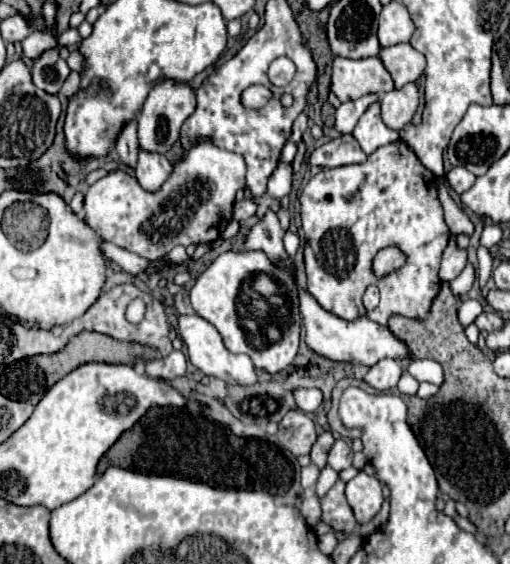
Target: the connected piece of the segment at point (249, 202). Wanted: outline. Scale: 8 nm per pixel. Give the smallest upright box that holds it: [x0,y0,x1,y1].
[234,198,256,220]

